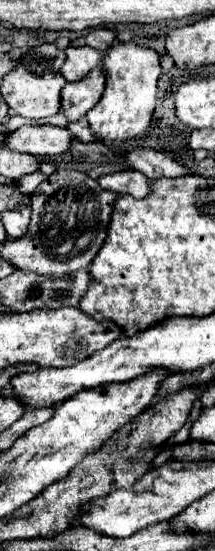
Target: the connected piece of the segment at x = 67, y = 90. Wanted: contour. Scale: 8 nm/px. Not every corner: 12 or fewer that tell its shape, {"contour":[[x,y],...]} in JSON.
{"contour":[[102,64],[62,90],[68,120],[86,116],[106,88]]}

